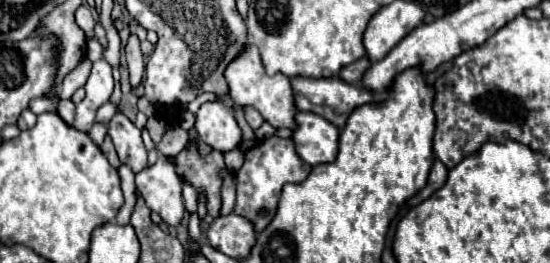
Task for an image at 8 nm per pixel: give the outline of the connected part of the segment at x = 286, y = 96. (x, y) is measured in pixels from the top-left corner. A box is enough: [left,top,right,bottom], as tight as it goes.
[224,43,294,129]

